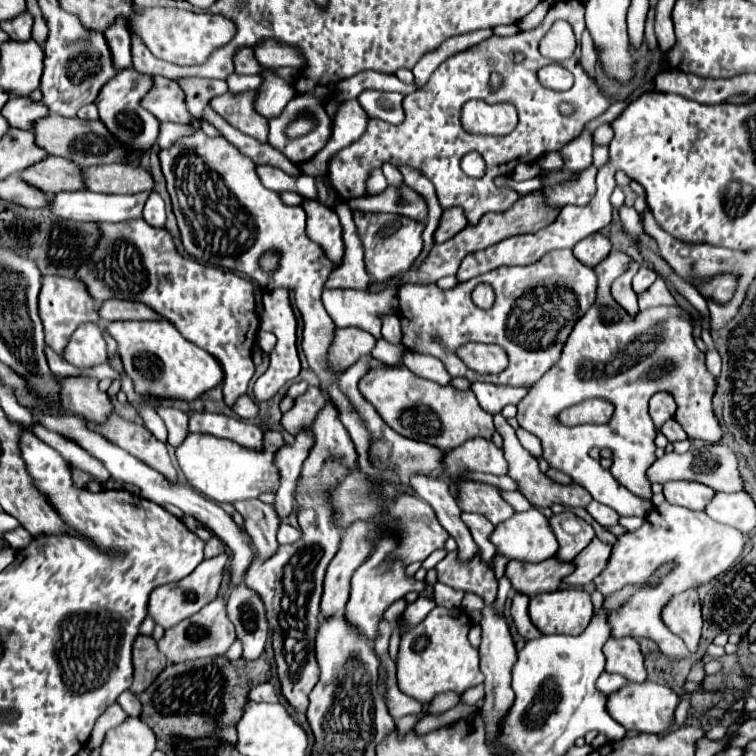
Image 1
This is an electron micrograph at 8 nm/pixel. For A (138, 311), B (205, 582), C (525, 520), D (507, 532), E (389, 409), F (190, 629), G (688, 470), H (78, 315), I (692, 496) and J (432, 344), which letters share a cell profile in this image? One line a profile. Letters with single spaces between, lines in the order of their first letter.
A
B
C D
E
F
G
H
I
J

